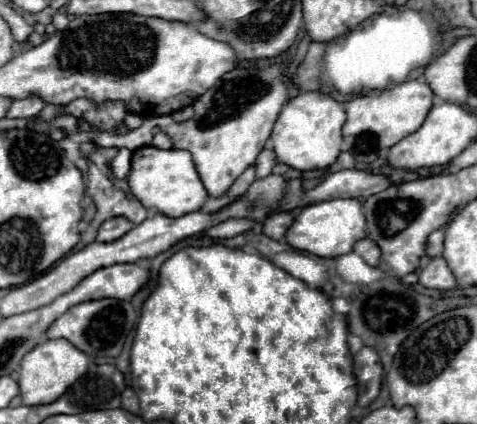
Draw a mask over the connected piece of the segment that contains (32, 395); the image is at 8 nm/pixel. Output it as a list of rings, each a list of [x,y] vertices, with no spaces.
[[[45,340],[43,344],[37,344],[19,366],[19,388],[23,404],[49,404],[57,400],[75,380],[79,380],[89,370],[91,358],[69,344],[69,340]]]

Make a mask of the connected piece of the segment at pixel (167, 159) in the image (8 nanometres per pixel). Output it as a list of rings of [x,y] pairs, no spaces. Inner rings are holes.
[[[145,146],[133,152],[131,172],[127,176],[131,192],[145,208],[157,208],[165,216],[183,216],[189,212],[201,210],[205,200],[209,198],[197,170],[193,158],[187,150],[161,150],[155,146]]]

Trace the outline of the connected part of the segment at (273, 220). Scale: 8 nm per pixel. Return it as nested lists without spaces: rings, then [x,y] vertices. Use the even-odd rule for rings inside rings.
[[[277,212],[269,216],[269,220],[263,224],[263,234],[271,236],[273,240],[283,240],[289,226],[293,224],[293,212]]]

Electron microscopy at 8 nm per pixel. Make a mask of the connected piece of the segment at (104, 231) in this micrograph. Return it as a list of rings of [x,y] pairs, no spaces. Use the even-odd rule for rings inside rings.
[[[111,218],[105,220],[97,232],[97,242],[113,242],[117,238],[121,238],[123,234],[127,234],[133,228],[133,224],[127,218]]]

